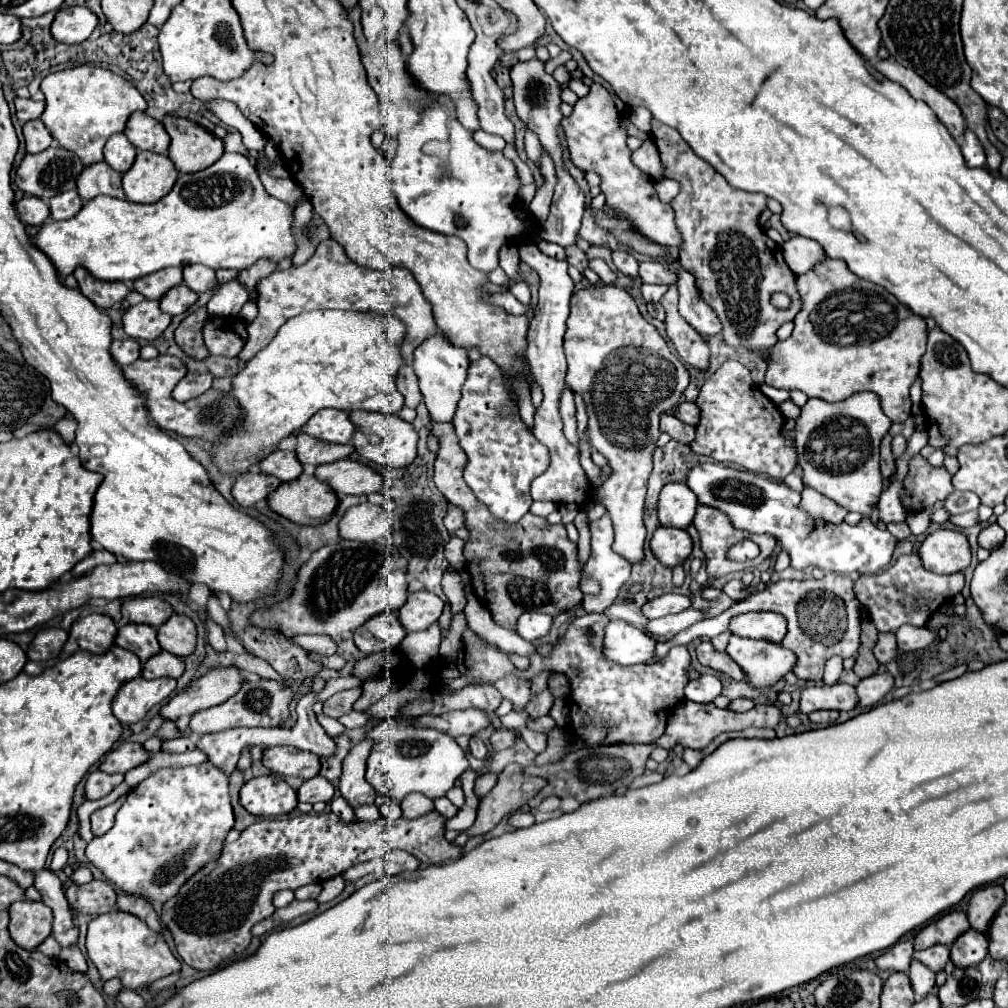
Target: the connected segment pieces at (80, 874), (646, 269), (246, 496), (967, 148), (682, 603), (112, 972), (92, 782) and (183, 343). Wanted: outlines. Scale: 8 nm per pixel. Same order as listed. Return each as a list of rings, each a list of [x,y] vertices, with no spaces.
[[[79,867],[72,873],[72,875],[70,876],[70,880],[76,883],[77,885],[83,885],[93,880],[93,875],[88,868]]]
[[[645,261],[645,263],[639,263],[639,275],[641,275],[641,281],[643,283],[659,283],[659,285],[671,285],[675,283],[675,275],[669,273],[663,263],[657,263],[657,261]]]
[[[243,473],[235,479],[231,495],[241,507],[251,507],[257,501],[267,499],[267,495],[273,493],[277,487],[279,487],[279,479],[275,479],[271,475]]]
[[[967,129],[963,135],[961,153],[963,153],[969,167],[983,167],[985,165],[985,149],[971,129]]]
[[[665,593],[665,595],[659,595],[655,599],[649,599],[641,607],[641,611],[647,619],[657,619],[657,617],[665,617],[671,613],[681,613],[687,607],[691,607],[689,597],[677,595],[677,593]]]
[[[117,909],[111,913],[99,915],[89,923],[85,947],[87,947],[87,957],[95,963],[103,981],[117,977],[121,979],[123,987],[129,987],[129,989],[137,989],[141,985],[153,983],[181,969],[179,959],[171,953],[161,933],[149,929],[145,921],[133,917],[131,913],[121,913]]]
[[[91,771],[85,783],[85,797],[87,799],[101,799],[109,795],[119,783],[123,781],[123,775],[109,775],[103,771]]]
[[[199,307],[197,311],[189,313],[175,329],[175,341],[181,347],[181,351],[197,361],[203,361],[209,357],[209,351],[203,341],[205,321],[207,321],[207,309]]]

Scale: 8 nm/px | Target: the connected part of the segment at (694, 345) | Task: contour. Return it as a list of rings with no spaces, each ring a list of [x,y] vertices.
[[[671,285],[669,291],[661,297],[661,305],[665,307],[667,319],[667,335],[671,339],[671,343],[675,345],[679,357],[697,367],[697,369],[707,369],[709,365],[709,347],[705,343],[705,339],[679,315],[677,311],[677,301],[679,301],[679,291],[677,285]]]

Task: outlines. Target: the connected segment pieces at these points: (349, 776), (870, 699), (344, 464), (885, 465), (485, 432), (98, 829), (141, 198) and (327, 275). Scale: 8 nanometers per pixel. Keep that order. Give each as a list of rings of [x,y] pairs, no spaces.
[[[361,741],[359,745],[355,745],[349,755],[343,761],[343,775],[341,775],[341,797],[353,807],[361,807],[361,805],[371,805],[375,801],[375,789],[371,789],[371,785],[365,779],[365,759],[371,751],[371,743],[369,741]]]
[[[875,673],[867,679],[861,679],[855,689],[859,697],[859,707],[871,707],[893,689],[893,677],[889,673]]]
[[[339,459],[327,465],[319,465],[315,469],[315,477],[343,497],[343,495],[369,495],[375,491],[385,491],[383,477],[373,471],[371,467],[353,461],[353,459]]]
[[[885,435],[881,441],[881,475],[889,479],[895,471],[895,459],[891,453],[891,435]]]
[[[489,357],[471,363],[453,425],[459,445],[469,459],[465,465],[467,485],[495,517],[517,523],[529,513],[533,503],[529,495],[531,481],[549,467],[551,457],[549,449],[533,437],[531,429],[519,417],[519,407],[507,389],[507,379]]]
[[[121,797],[119,801],[99,809],[99,811],[95,811],[91,815],[91,831],[93,831],[93,835],[103,835],[113,827],[113,817],[115,817],[115,813],[117,813],[117,809],[119,809],[119,805],[123,801],[125,801],[125,797]]]
[[[139,151],[133,167],[123,175],[125,199],[133,203],[155,203],[175,185],[179,171],[167,155]]]
[[[333,239],[319,243],[315,255],[303,263],[293,265],[285,271],[273,271],[269,277],[259,281],[257,285],[257,305],[259,315],[253,323],[247,325],[247,341],[241,353],[237,355],[241,361],[249,361],[255,353],[271,343],[279,327],[291,317],[313,311],[313,309],[341,309],[341,311],[363,311],[377,313],[385,317],[395,317],[405,325],[405,339],[401,343],[401,355],[405,363],[413,361],[413,351],[437,331],[431,303],[425,299],[419,283],[407,269],[391,269],[391,271],[375,271],[353,263],[343,247]]]

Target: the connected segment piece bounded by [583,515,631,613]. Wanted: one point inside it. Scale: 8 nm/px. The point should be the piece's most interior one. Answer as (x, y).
(612, 571)

